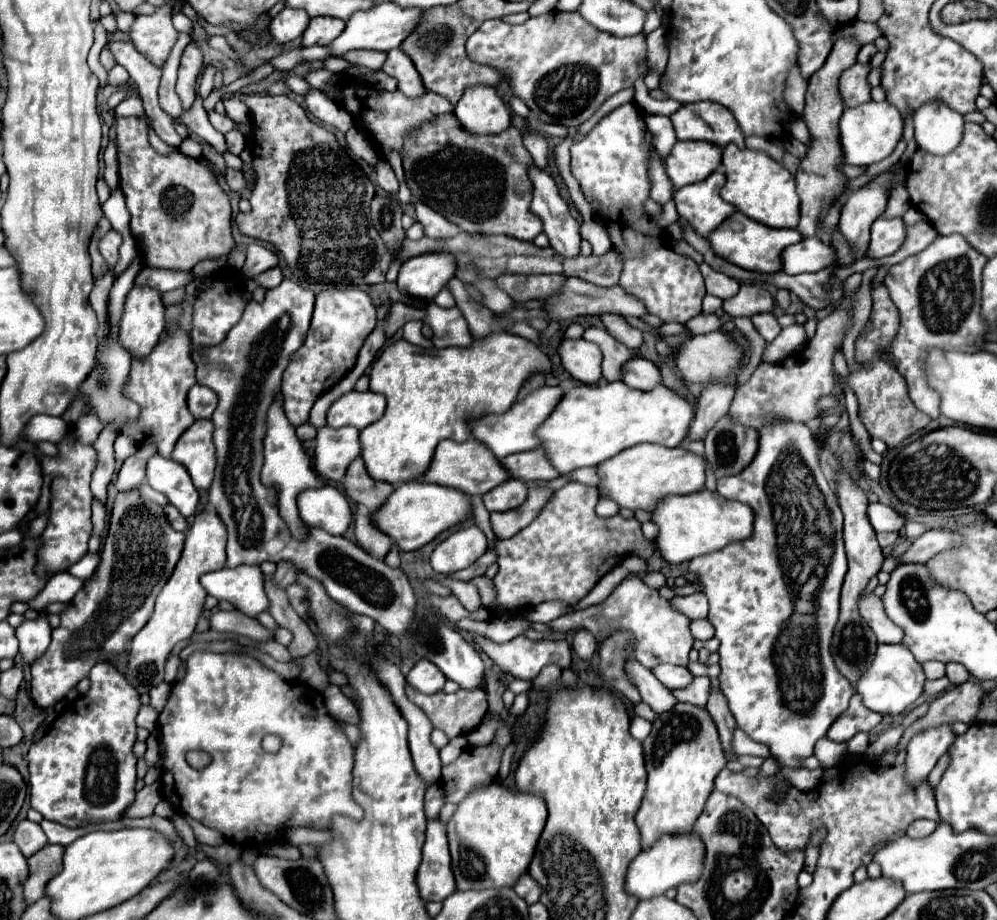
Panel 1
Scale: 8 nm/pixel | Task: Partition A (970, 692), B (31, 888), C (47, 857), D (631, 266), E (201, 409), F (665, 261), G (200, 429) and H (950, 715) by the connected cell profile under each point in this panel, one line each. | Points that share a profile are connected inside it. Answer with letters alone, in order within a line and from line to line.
A H
B C
D F
E
G

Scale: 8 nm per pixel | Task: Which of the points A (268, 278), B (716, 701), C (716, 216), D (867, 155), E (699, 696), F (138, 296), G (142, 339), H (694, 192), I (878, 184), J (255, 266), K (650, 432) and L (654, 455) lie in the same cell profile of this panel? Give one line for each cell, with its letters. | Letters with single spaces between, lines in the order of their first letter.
A
B
C H
D
E
F G
I
J
K
L

